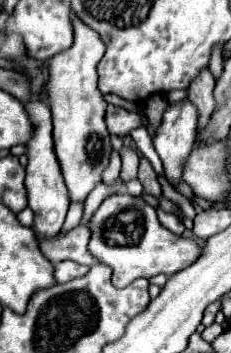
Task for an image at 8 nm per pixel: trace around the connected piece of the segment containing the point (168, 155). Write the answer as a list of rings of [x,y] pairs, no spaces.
[[[189,98],[169,104],[153,136],[153,146],[163,162],[167,180],[181,178],[183,160],[187,160],[197,134],[197,112]]]

